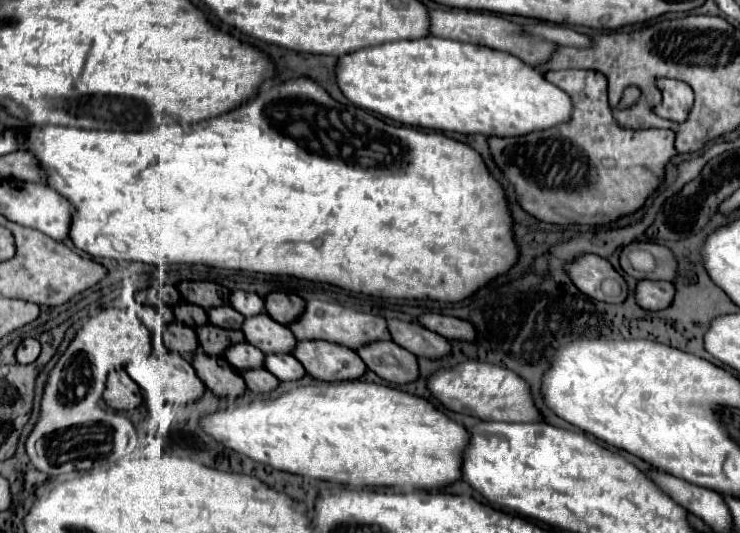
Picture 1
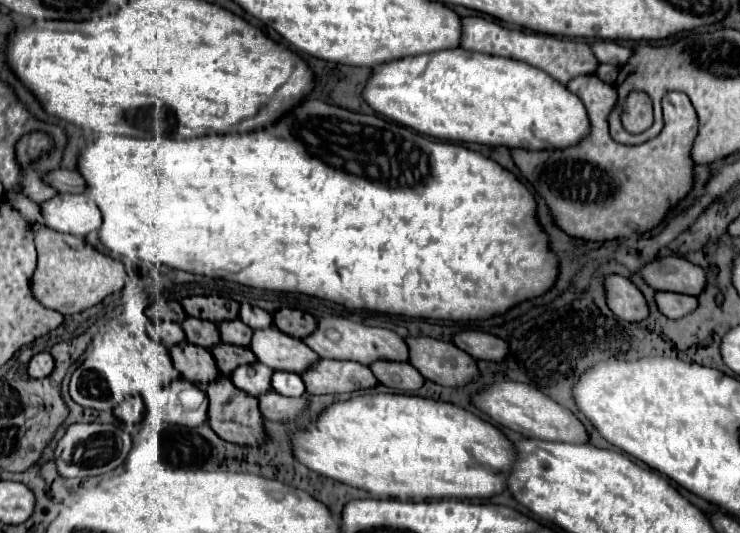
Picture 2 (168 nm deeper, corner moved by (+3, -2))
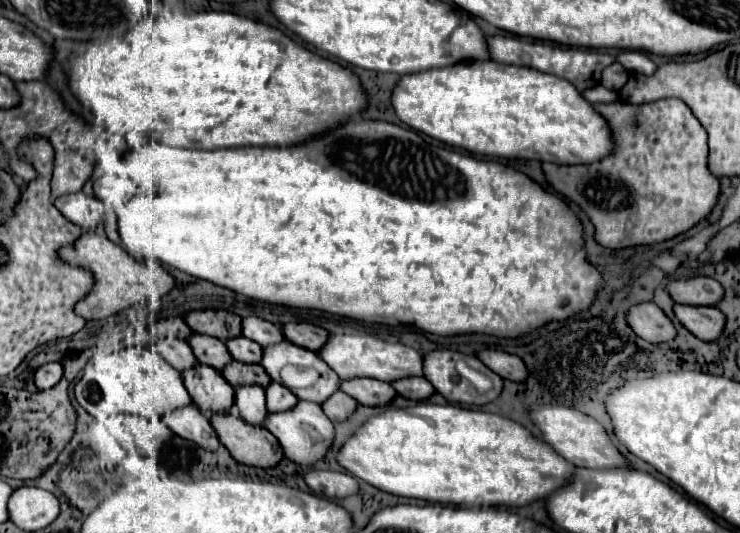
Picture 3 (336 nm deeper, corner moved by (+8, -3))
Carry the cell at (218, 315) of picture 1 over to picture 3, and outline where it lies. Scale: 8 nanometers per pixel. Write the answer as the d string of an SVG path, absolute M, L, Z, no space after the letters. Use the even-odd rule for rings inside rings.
M245 336L229 338L229 340L225 342L225 346L227 346L227 350L231 352L231 356L233 356L235 360L249 362L249 364L261 362L261 352L263 352L263 348L261 348L257 342L247 340Z

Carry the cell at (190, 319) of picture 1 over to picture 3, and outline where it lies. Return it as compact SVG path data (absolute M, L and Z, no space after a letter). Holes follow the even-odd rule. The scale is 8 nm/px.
M193 332L187 340L187 344L191 346L195 358L201 362L201 364L207 364L211 368L221 368L225 364L229 364L231 354L227 350L227 346L219 340L219 338L213 338L213 336L205 336L205 334L197 334Z

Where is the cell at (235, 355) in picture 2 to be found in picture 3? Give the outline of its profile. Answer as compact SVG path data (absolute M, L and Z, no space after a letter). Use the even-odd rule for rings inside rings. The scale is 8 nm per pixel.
M237 360L227 364L221 370L221 374L225 376L225 380L231 386L237 386L237 384L261 384L261 386L267 386L271 382L267 372L261 368L261 364L245 364L245 362L237 362Z

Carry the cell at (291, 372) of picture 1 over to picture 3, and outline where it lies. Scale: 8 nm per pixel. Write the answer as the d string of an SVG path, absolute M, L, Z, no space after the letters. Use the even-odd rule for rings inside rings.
M271 382L265 388L265 394L267 394L267 410L269 412L287 410L293 406L293 402L297 402L297 396L287 386L277 384L277 382Z

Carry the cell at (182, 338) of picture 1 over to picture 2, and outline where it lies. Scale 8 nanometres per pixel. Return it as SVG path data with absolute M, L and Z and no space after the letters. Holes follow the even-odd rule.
M188 341L172 347L170 355L172 355L174 367L180 371L182 379L186 379L190 383L204 387L206 383L212 383L220 375L218 365L214 363L214 357L210 355L210 351L206 351L202 347L194 347Z

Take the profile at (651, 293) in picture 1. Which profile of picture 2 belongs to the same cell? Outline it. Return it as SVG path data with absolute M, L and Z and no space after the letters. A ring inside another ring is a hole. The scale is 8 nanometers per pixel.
M666 291L656 293L656 303L658 303L658 309L670 319L682 319L684 315L690 315L694 307L698 307L696 297L682 295L682 293L666 293Z

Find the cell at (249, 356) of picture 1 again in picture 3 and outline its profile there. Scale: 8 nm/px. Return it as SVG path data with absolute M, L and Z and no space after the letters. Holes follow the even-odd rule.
M259 384L237 386L235 388L235 408L241 416L245 416L251 424L261 424L261 416L265 416L265 388Z

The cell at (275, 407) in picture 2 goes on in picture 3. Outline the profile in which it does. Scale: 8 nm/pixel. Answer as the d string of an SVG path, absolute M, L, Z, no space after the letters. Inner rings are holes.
M299 400L293 408L283 410L283 412L267 412L265 428L279 440L287 458L291 458L297 464L313 464L315 460L323 458L323 454L327 452L333 440L331 420L323 414L319 404L307 402L307 400Z

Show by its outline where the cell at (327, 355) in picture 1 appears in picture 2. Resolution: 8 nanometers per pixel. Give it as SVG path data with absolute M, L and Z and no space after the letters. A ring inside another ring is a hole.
M320 359L312 369L302 375L302 381L306 385L306 393L310 395L368 391L378 385L378 379L366 365L332 359Z

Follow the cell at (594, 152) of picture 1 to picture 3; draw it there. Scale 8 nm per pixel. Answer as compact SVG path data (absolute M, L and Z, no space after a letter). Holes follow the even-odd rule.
M665 98L665 100L657 100L657 102L649 102L643 106L629 106L625 102L609 102L609 104L593 104L595 110L607 120L609 130L611 130L611 138L613 138L613 152L607 154L605 158L593 162L593 164L573 164L573 166L563 166L563 164L551 164L545 162L543 164L543 172L547 182L551 184L551 188L555 188L555 192L559 192L563 198L571 200L573 204L577 204L587 218L593 222L595 226L595 240L597 244L605 246L605 248L625 248L625 246L637 246L637 244L655 244L655 242L663 242L667 238L673 238L685 230L689 230L693 224L697 224L701 218L705 218L719 194L719 180L709 172L707 168L707 132L705 128L699 124L699 120L693 116L693 112L687 108L687 104L679 98Z

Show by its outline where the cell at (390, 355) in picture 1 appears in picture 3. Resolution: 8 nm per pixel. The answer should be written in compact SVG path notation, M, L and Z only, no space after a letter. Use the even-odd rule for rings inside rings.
M411 376L411 378L393 380L391 386L395 388L397 394L401 394L405 398L413 398L413 400L425 400L435 392L435 388L423 376Z

